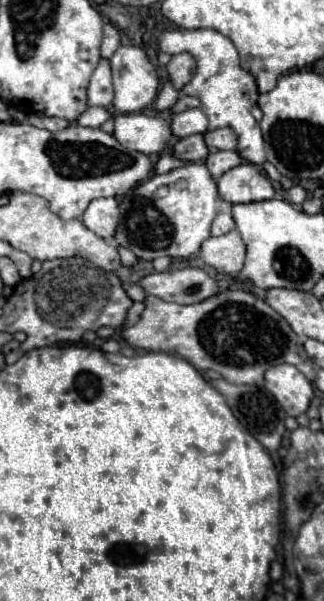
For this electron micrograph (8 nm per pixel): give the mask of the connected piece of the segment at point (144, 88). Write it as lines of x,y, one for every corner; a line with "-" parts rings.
118,47
116,53
110,59
112,65
112,77
114,77
114,101
112,107
120,113
136,113
136,111
144,111
148,105
152,105
152,101
158,95
158,73
156,67
150,63
148,55
140,49
140,47

